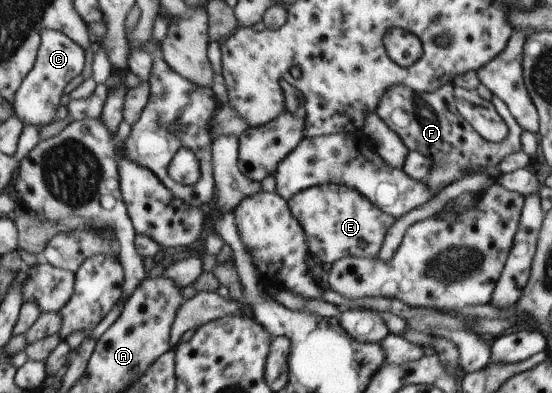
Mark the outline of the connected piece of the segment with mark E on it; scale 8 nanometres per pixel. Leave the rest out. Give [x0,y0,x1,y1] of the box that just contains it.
[291,183,393,264]

